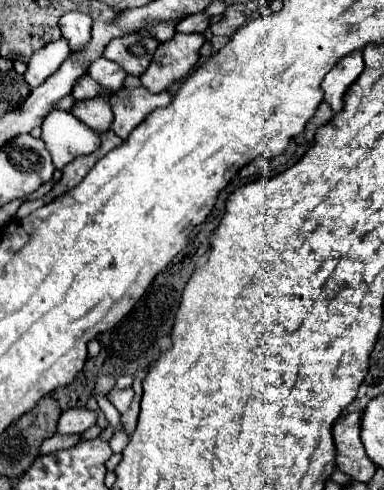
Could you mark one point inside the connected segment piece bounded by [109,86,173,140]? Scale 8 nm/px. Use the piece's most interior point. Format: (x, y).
(131, 106)

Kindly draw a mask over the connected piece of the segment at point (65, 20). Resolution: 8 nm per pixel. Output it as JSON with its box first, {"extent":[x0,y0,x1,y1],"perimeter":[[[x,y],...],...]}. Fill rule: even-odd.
{"extent":[59,10,93,50],"perimeter":[[[69,10],[61,16],[59,26],[63,36],[69,38],[69,46],[73,46],[73,50],[81,50],[81,46],[85,46],[85,42],[89,42],[91,38],[93,18],[87,12]]]}

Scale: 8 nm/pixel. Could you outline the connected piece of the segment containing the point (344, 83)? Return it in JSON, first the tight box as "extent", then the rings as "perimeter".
{"extent":[321,52,363,112],"perimeter":[[[357,52],[341,58],[341,62],[337,62],[337,66],[333,66],[333,70],[323,78],[321,86],[325,92],[325,102],[329,106],[333,104],[333,112],[339,112],[339,108],[335,110],[335,106],[343,104],[343,94],[361,72],[363,72],[363,58],[361,52]]]}

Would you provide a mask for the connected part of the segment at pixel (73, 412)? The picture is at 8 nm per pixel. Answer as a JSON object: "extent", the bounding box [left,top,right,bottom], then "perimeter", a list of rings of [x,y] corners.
{"extent":[57,408,97,434],"perimeter":[[[71,408],[61,414],[57,434],[83,434],[91,426],[95,426],[97,416],[87,408]]]}

